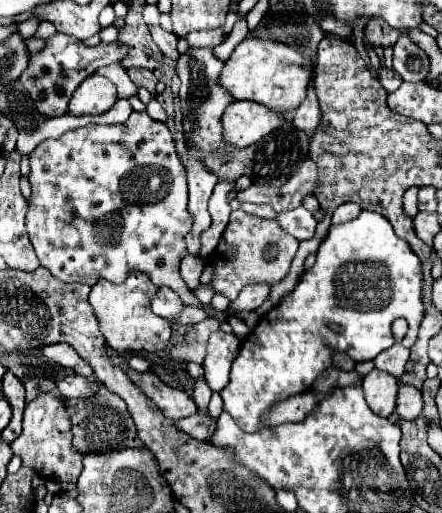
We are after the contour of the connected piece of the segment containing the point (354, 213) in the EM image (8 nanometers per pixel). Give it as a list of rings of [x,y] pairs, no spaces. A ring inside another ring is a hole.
[[[342,203],[342,205],[332,213],[332,223],[344,223],[344,221],[350,221],[350,219],[358,217],[360,211],[362,211],[362,207],[356,205],[356,203]]]

